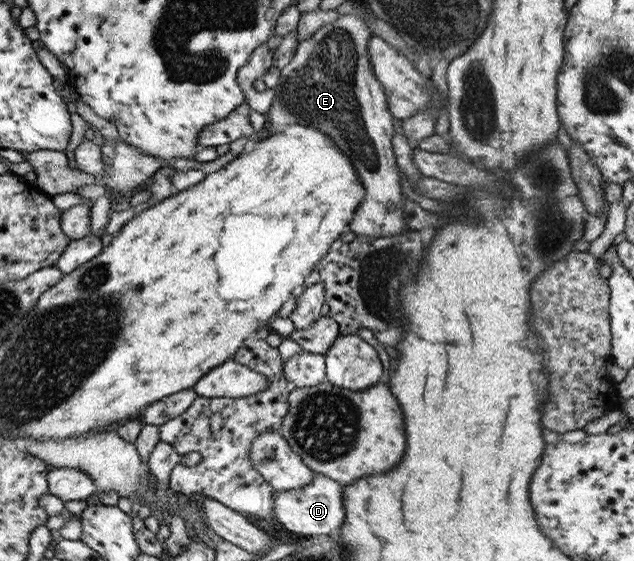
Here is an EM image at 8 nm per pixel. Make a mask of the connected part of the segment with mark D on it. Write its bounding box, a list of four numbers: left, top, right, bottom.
[272,472,344,540]

